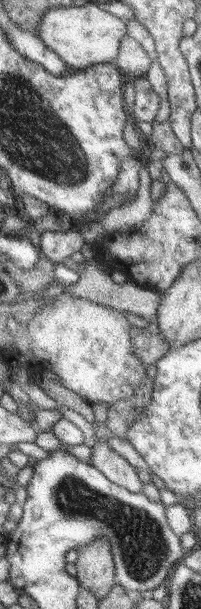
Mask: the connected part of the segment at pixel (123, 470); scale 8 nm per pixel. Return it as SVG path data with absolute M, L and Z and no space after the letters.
M93 422L95 444L88 465L103 473L113 484L119 485L131 493L141 493L144 484L139 480L137 469L131 466L121 455L109 448L108 438L113 436L106 424Z

